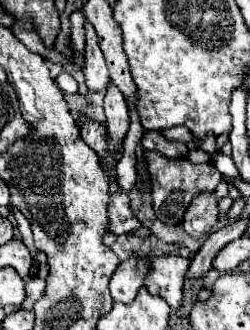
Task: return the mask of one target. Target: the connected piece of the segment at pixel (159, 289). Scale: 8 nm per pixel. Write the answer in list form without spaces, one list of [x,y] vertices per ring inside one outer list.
[[[181,255],[151,257],[151,273],[145,287],[151,295],[163,297],[173,311],[179,311],[183,305],[183,281],[187,269],[189,259]]]

